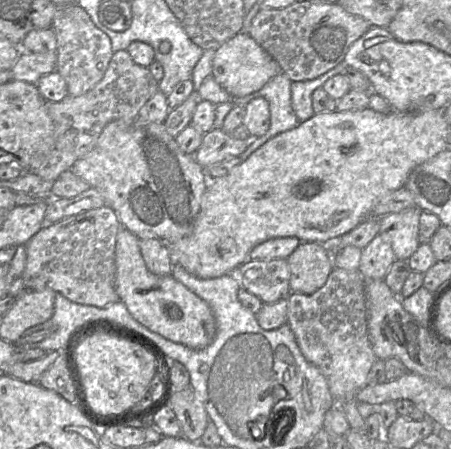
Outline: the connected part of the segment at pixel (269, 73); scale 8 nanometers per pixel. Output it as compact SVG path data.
M238 33L215 50L212 76L228 93L244 97L259 91L281 67L248 33Z

